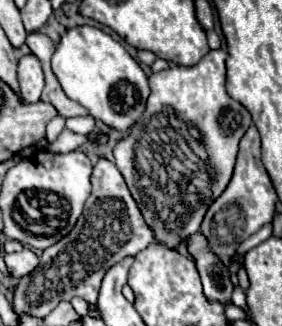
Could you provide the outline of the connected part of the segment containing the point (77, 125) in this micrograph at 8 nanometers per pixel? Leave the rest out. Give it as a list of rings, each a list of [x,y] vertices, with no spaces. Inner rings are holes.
[[[90,115],[86,117],[67,118],[65,126],[77,134],[87,135],[93,131],[95,119]]]

